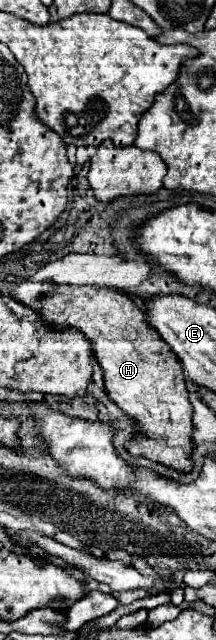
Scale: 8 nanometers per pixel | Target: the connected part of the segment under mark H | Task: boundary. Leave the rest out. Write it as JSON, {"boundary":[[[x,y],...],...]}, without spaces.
{"boundary":[[[53,286],[41,296],[41,308],[39,308],[41,320],[49,324],[53,330],[65,330],[65,328],[77,328],[81,330],[93,344],[97,362],[103,368],[103,380],[105,390],[109,398],[127,414],[135,424],[135,440],[127,442],[125,448],[133,456],[149,458],[157,464],[163,464],[167,468],[173,468],[177,472],[191,472],[191,450],[193,450],[193,406],[189,402],[189,390],[185,384],[185,374],[181,370],[179,358],[169,350],[167,342],[161,340],[161,336],[147,326],[143,310],[137,308],[137,304],[121,290],[115,288],[99,288],[99,286]]]}

